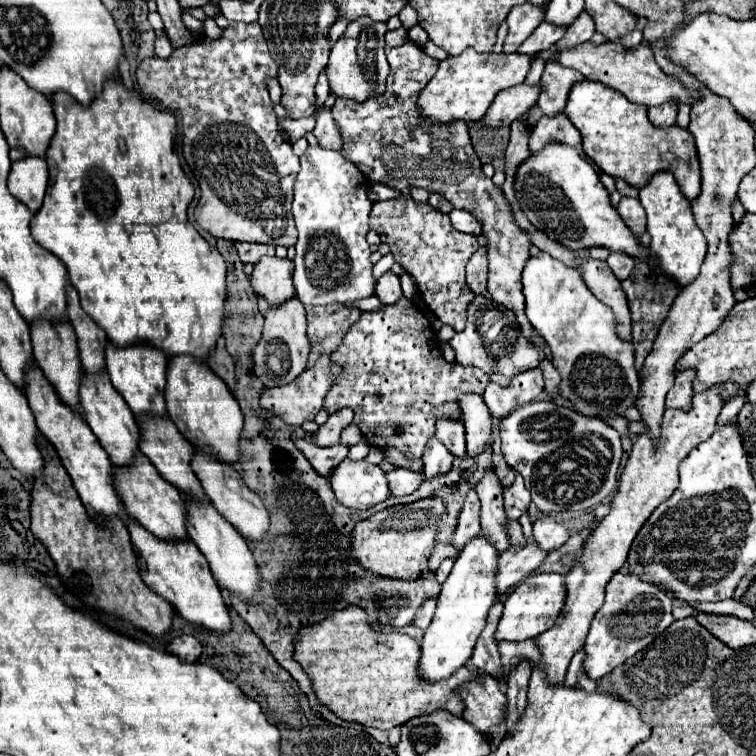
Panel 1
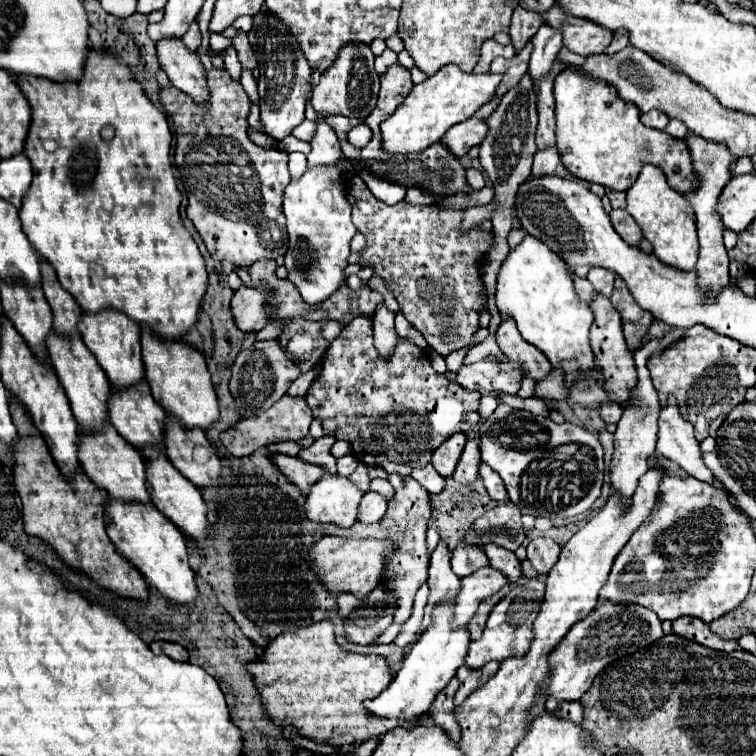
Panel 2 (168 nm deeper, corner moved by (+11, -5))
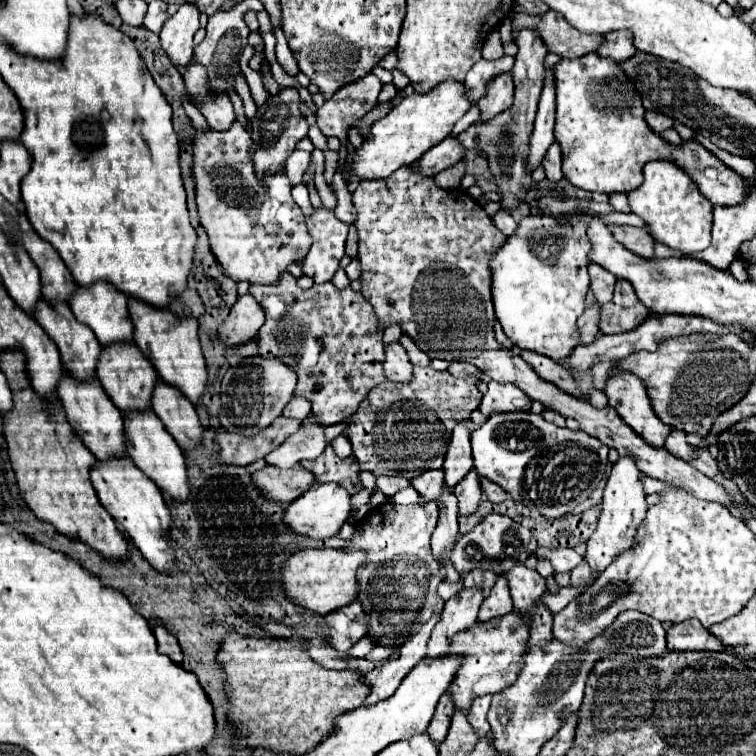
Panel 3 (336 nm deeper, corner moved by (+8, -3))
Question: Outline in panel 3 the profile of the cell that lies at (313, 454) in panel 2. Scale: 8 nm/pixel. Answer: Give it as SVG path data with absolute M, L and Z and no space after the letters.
M328 446L320 458L304 460L302 468L312 472L318 484L326 484L326 482L340 484L348 490L350 496L364 488L360 482L358 462L354 458L338 458L332 446Z

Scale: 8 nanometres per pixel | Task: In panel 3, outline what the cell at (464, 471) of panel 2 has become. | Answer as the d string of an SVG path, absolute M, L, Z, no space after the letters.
M470 470L468 476L454 486L454 494L460 502L460 514L462 516L474 514L478 510L480 502L484 500L484 494L482 494L482 488L480 488L480 480L478 480L476 470Z

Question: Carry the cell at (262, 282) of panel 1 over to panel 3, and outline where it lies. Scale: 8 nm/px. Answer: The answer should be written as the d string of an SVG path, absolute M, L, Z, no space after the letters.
M250 294L240 296L238 302L232 306L228 318L224 320L224 326L220 326L220 340L226 346L242 346L256 338L262 324L262 306Z

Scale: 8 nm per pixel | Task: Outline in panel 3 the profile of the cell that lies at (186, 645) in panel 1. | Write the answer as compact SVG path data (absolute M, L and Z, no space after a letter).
M156 626L154 636L158 640L158 652L166 654L174 664L180 664L182 662L182 650L178 646L176 636L172 636L164 626Z

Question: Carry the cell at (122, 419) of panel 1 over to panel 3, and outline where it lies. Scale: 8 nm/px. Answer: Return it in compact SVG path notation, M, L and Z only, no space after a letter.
M40 298L40 306L36 306L36 318L34 320L56 342L56 346L60 350L62 364L74 378L88 380L96 374L100 342L96 342L96 336L92 334L92 330L88 330L88 326L84 326L82 322L76 322L70 306L48 306L48 302L44 302L44 298Z

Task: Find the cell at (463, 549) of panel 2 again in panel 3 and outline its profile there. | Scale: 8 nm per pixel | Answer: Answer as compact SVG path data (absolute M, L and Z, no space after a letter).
M474 570L470 574L464 574L464 586L466 588L480 588L484 598L490 594L494 582L496 582L496 574L488 572L488 570Z

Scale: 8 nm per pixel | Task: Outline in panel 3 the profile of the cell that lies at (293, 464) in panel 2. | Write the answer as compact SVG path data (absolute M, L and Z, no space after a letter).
M300 464L288 470L264 466L262 470L252 474L252 484L256 486L256 490L260 490L260 494L280 504L290 504L292 500L296 500L312 486L312 482L314 476Z

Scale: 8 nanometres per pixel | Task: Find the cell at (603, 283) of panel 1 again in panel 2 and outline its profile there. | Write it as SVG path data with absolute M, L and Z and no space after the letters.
M599 292L593 294L591 308L593 308L593 314L595 314L595 322L591 326L591 348L593 348L595 358L597 358L597 368L601 372L605 372L603 374L605 376L605 388L607 388L609 396L617 404L625 404L625 400L629 400L631 388L637 384L637 374L635 374L633 354L629 354L625 338L623 338L623 328L621 328L619 312L613 308L611 300L601 296Z

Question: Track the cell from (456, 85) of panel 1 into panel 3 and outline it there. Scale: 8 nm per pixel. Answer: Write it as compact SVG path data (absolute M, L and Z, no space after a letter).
M454 80L438 84L428 94L410 94L400 98L384 118L370 126L368 138L362 142L362 146L344 158L344 180L350 182L352 176L358 180L382 180L388 178L394 170L410 166L426 150L450 136L456 120L460 120L470 110L470 106L472 104L464 94L464 84Z

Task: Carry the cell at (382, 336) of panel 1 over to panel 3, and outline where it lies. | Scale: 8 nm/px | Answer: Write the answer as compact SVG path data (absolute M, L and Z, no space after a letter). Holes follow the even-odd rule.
M414 366L412 382L382 382L368 394L358 412L350 416L350 426L344 432L344 436L348 436L352 442L360 468L376 476L392 472L442 470L452 428L460 420L468 420L470 414L480 406L482 394L476 388L478 380L480 378L476 376L454 378L450 372L436 372L430 366ZM432 414L436 416L436 422L430 422Z

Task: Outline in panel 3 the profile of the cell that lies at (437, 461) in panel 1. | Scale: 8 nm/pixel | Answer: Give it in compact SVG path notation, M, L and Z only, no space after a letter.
M426 470L418 478L412 478L412 488L422 494L426 500L438 500L444 488L444 472L442 470Z

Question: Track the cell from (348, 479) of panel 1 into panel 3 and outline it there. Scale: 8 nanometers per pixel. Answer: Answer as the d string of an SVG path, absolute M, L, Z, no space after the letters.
M314 484L308 492L304 492L300 498L290 502L284 512L284 524L300 534L310 536L314 540L324 540L330 536L336 536L344 520L350 516L350 494L338 486L338 484Z

